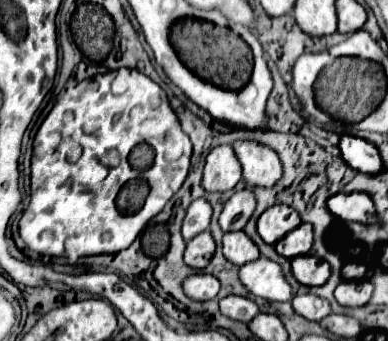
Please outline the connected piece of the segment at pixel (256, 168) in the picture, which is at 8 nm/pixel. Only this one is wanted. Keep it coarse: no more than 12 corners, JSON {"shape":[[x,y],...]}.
{"shape":[[235,141],[247,185],[273,187],[281,161],[255,141]]}

